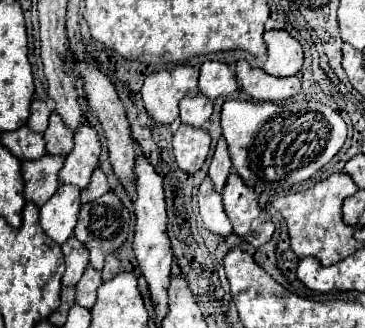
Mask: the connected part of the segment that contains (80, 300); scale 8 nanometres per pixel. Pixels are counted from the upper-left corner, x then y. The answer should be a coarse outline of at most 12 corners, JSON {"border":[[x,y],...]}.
{"border":[[88,265],[76,285],[76,303],[92,309],[100,271]]}

